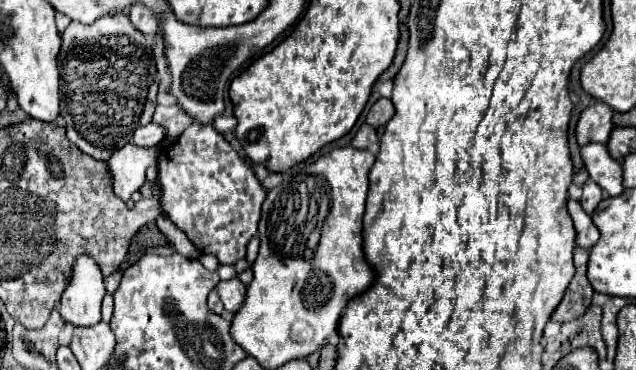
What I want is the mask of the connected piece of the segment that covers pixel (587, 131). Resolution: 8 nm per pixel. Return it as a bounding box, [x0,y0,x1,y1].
[576,102,614,146]

